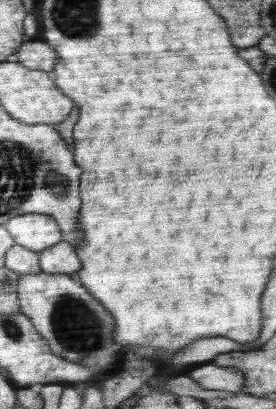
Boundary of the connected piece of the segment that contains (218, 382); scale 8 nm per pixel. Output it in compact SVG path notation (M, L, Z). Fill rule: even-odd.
M212 362L191 367L187 373L203 389L234 393L244 392L244 379L247 379L234 368L222 368Z

